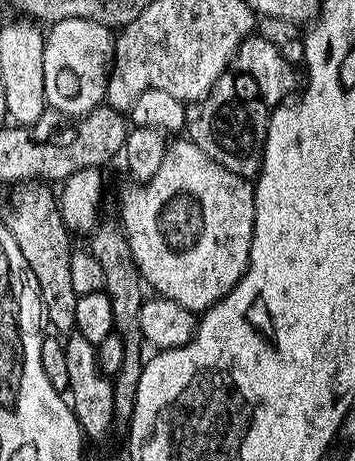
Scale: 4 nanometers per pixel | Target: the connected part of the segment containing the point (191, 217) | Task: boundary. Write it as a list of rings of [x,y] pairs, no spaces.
[[[189,140],[171,142],[161,166],[148,182],[131,184],[119,202],[118,221],[123,227],[139,276],[160,298],[177,300],[181,308],[202,312],[220,302],[247,271],[253,240],[255,188],[248,179],[217,164]]]

